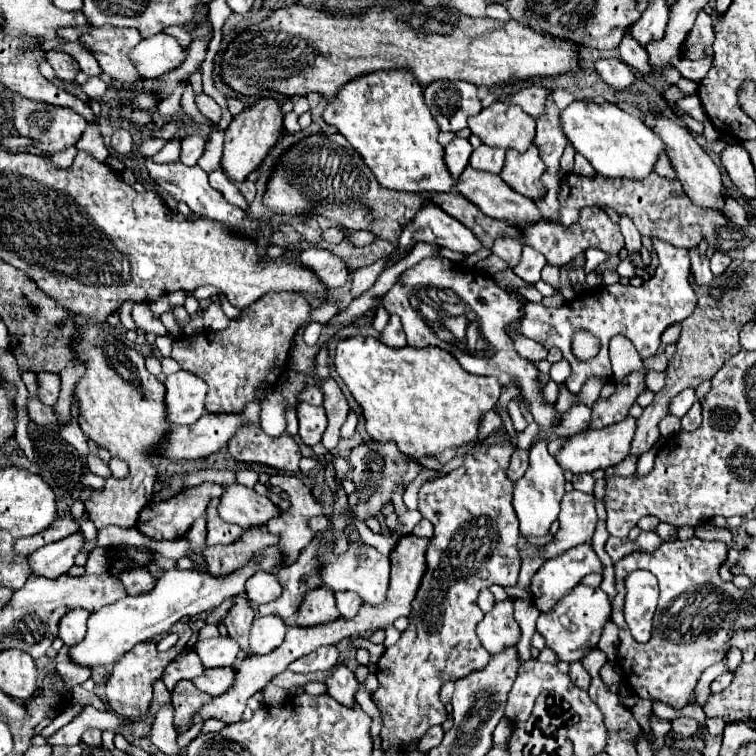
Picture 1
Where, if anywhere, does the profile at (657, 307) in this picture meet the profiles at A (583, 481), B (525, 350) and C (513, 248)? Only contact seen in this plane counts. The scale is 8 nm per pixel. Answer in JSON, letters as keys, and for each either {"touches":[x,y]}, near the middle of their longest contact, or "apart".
{"A":"apart","B":{"touches":[530,338]},"C":"apart"}

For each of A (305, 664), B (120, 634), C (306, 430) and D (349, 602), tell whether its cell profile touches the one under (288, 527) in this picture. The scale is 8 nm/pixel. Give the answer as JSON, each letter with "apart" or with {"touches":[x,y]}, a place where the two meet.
{"A":"apart","B":{"touches":[280,557]},"C":"apart","D":"apart"}

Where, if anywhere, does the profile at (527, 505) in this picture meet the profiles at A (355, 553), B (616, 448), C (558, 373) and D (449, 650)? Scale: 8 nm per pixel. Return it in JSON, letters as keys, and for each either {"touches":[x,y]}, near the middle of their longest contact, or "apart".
{"A":"apart","B":{"touches":[558,464]},"C":"apart","D":{"touches":[514,511]}}

